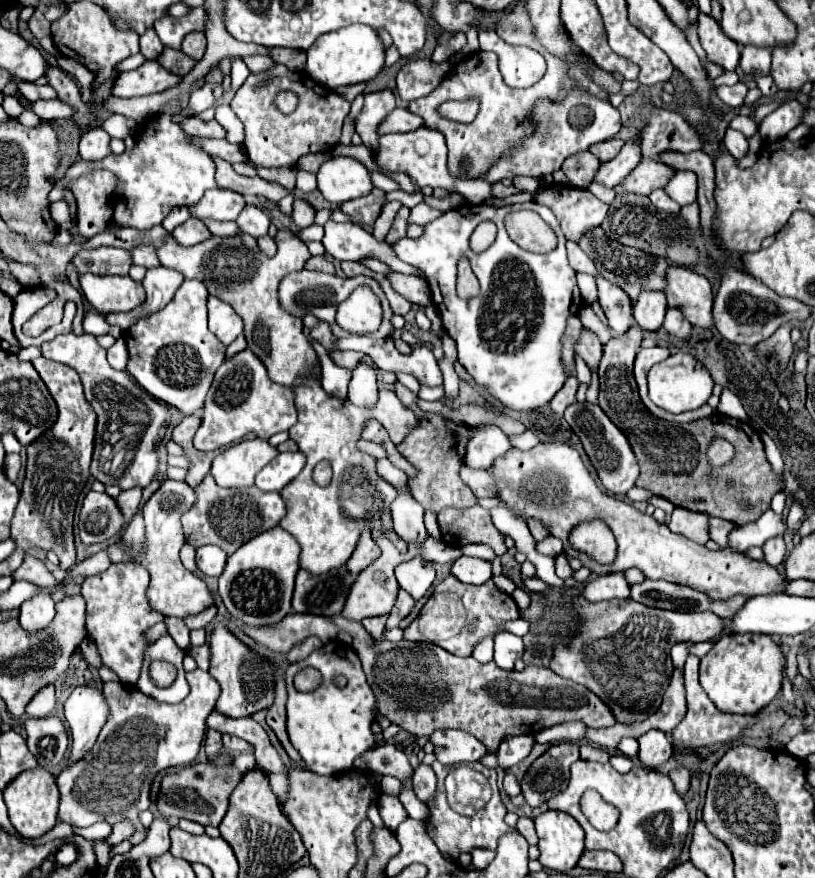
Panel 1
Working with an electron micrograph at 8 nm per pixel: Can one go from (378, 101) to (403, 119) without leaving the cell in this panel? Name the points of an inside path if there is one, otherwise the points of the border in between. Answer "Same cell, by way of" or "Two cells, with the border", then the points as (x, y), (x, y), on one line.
Two cells, with the border (382, 135), (379, 134), (379, 126), (381, 126), (383, 120), (387, 118), (387, 116), (393, 110), (395, 110), (396, 107)

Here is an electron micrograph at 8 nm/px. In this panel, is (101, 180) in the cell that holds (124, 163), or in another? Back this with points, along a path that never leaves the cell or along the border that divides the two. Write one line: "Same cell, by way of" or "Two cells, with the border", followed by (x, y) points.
Two cells, with the border (71, 191), (70, 185), (79, 178), (87, 177), (97, 170), (112, 172), (117, 177), (117, 183), (113, 192), (114, 212), (108, 227)

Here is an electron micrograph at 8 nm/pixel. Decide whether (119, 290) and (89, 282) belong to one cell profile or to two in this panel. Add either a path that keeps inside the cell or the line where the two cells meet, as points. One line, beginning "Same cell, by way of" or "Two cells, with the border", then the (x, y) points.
Same cell, by way of (104, 290)

